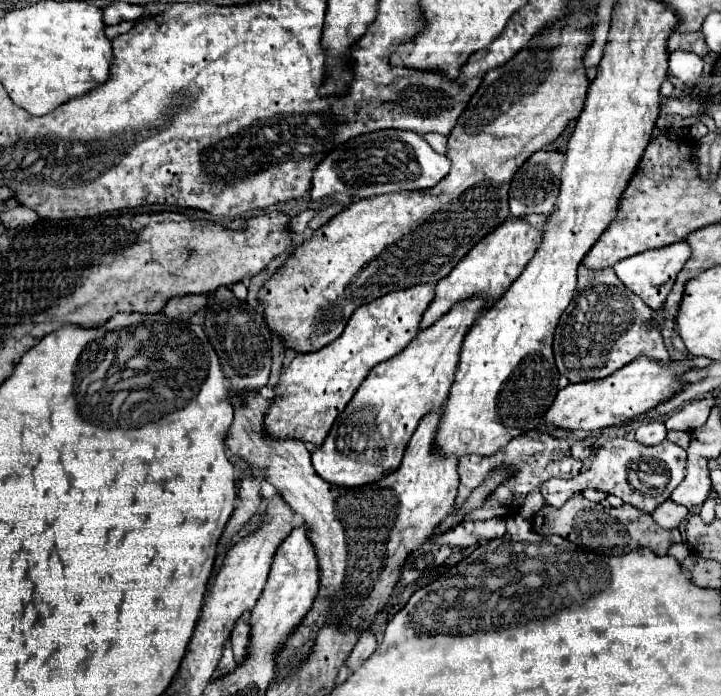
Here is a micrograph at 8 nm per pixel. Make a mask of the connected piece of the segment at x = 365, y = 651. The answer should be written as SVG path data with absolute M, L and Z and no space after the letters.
M365 629L361 635L359 635L359 641L357 645L353 647L349 659L347 659L347 665L351 671L355 671L355 667L359 667L359 663L363 663L377 647L377 641L375 641L375 635L373 635L373 629Z

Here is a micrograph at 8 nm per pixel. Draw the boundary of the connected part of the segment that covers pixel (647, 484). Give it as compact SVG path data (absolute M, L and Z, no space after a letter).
M609 437L603 441L601 447L595 449L593 463L587 471L581 471L573 479L549 479L543 483L541 493L545 501L553 507L559 507L567 503L575 493L581 493L585 489L599 489L607 495L615 495L623 499L625 503L637 507L643 513L651 513L657 505L667 501L673 493L673 489L683 481L685 477L685 449L671 441L663 441L653 447L645 447L637 441L629 441L625 437Z

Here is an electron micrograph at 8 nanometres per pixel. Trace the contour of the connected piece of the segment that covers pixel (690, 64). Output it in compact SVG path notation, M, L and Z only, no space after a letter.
M675 51L669 57L669 71L683 83L695 83L701 79L701 69L703 69L703 59L697 57L695 53L685 53L685 51Z

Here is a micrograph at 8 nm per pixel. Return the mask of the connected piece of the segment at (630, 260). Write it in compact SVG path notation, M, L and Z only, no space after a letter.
M679 241L675 245L669 245L669 247L651 249L651 251L643 251L643 253L637 253L633 257L627 257L627 259L615 263L613 271L627 289L631 289L635 295L639 295L645 303L649 303L649 307L659 309L659 307L663 307L663 303L665 303L673 283L675 283L675 277L683 269L689 255L691 255L689 245L685 241Z

